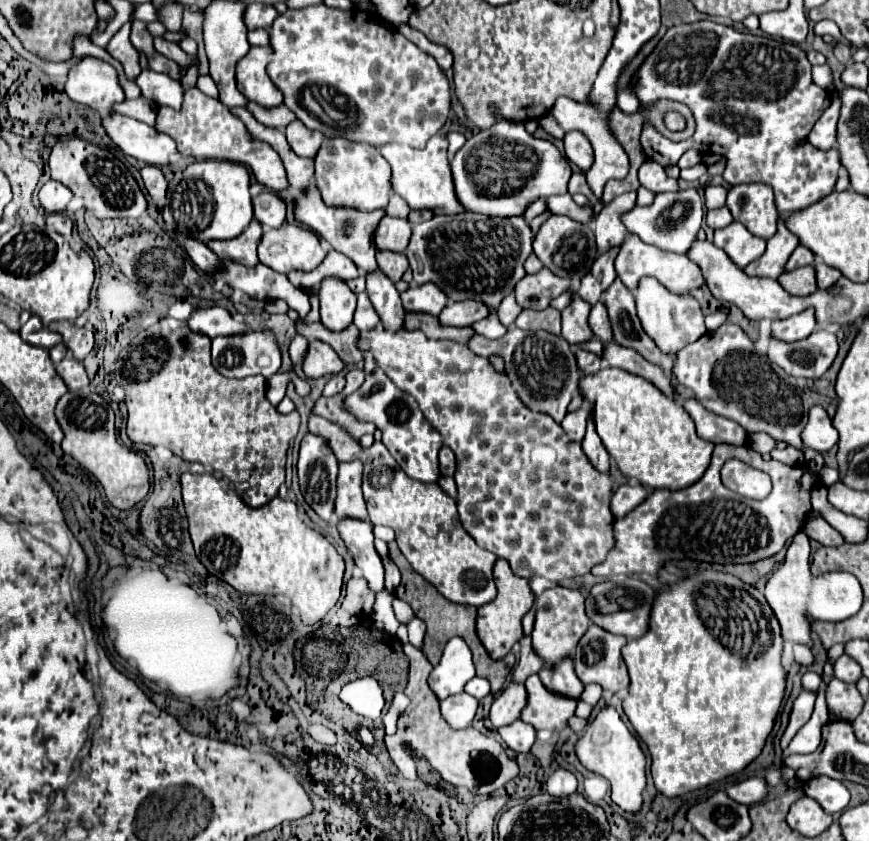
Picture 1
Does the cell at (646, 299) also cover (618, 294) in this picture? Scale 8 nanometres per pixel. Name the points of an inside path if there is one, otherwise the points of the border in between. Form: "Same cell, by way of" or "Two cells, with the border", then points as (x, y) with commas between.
Two cells, with the border (632, 291), (635, 295), (636, 313), (641, 321), (643, 330), (664, 353), (676, 354)

